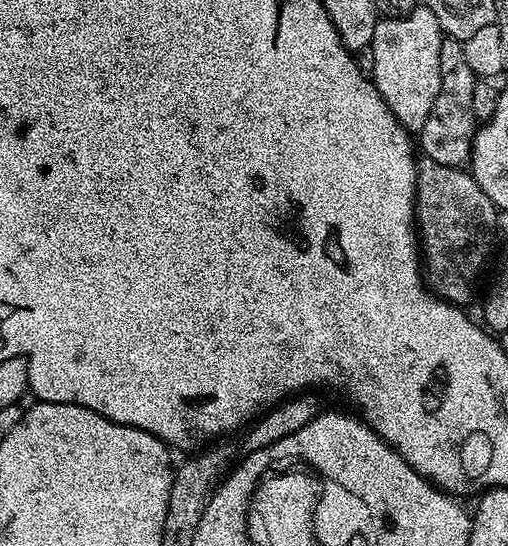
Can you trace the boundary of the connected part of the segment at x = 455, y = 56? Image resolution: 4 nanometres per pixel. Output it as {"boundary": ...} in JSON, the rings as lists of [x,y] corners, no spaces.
{"boundary":[[[445,36],[442,52],[438,54],[438,71],[438,99],[434,99],[434,107],[430,107],[430,115],[418,134],[418,149],[429,161],[459,169],[472,160],[472,140],[476,138],[478,128],[474,115],[474,87],[478,78],[474,71],[470,71],[470,63],[466,63],[462,41]]]}

